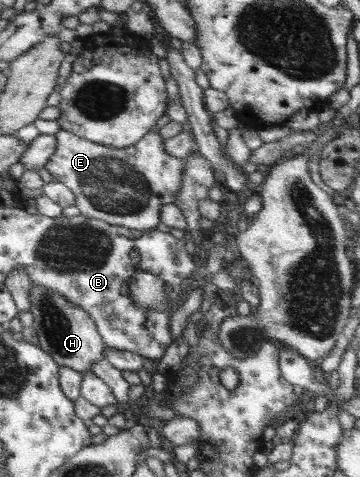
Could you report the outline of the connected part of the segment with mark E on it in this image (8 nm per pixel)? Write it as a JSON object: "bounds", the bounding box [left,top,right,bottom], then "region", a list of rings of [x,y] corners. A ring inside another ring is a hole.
{"bounds":[46,129,187,231],"region":[[[61,129],[57,136],[58,151],[46,168],[55,180],[74,190],[77,207],[89,218],[148,231],[163,222],[164,205],[176,203],[184,185],[187,158],[169,153],[165,148],[167,139],[160,132],[150,132],[136,145],[122,149],[80,137],[70,130]]]}

